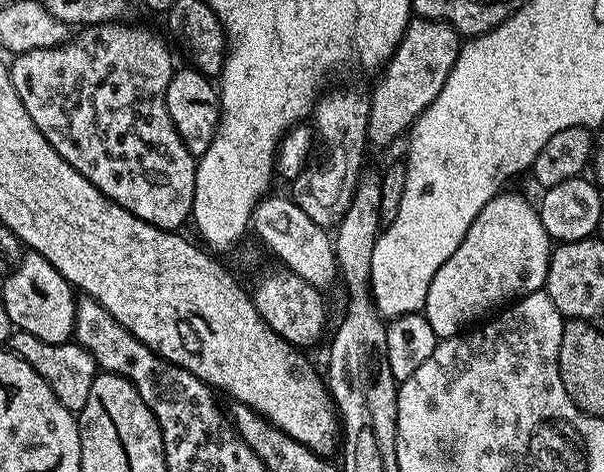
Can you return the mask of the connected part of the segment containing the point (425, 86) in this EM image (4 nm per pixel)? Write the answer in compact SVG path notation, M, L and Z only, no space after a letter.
M411 17L396 52L381 71L382 79L375 84L374 94L369 95L370 119L366 137L371 147L386 146L409 131L424 108L428 108L428 104L440 96L440 88L444 88L456 64L459 49L460 35L448 23Z

